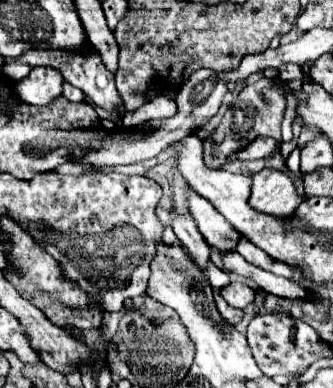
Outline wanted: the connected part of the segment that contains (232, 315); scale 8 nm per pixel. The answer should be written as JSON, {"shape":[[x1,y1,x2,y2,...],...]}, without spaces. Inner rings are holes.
{"shape":[[215,294,215,304,217,304,217,308,219,308,219,314,221,314,229,324,237,324,237,322,241,320,243,312,231,308,231,306,229,306,229,304,219,296,219,294]]}

